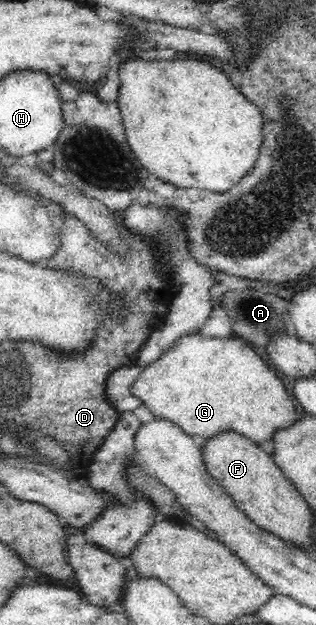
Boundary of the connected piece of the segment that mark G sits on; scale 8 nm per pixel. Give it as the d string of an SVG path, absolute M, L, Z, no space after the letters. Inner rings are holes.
M199 329L180 336L171 347L164 348L161 354L150 364L142 366L138 363L118 367L105 383L105 395L109 403L120 412L132 411L144 403L152 415L164 416L173 420L181 430L191 436L197 435L204 440L220 430L241 432L256 444L270 441L276 428L292 423L296 407L276 377L276 373L254 353L247 341L240 339L208 339Z

